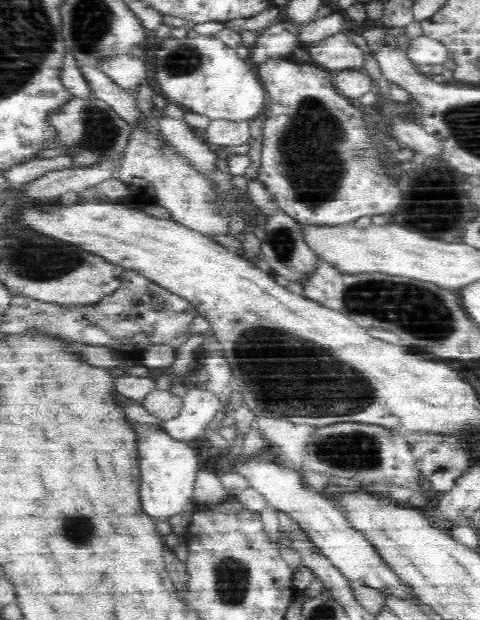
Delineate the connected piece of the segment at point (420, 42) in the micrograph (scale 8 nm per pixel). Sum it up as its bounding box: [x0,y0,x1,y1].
[406,35,449,66]

